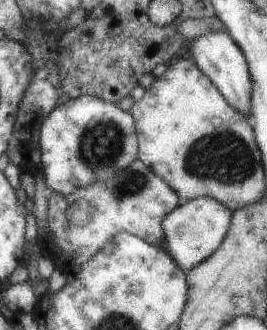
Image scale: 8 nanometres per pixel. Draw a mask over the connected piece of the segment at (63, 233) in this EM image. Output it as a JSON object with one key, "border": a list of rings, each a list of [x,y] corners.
{"border":[[[135,159],[131,165],[122,169],[117,175],[103,182],[93,182],[85,187],[77,188],[64,196],[57,192],[47,192],[46,207],[46,235],[47,253],[43,255],[50,259],[55,269],[67,273],[73,272],[90,257],[93,257],[105,243],[116,233],[128,234],[144,239],[147,243],[157,247],[163,246],[163,234],[160,221],[179,203],[178,195],[163,181],[145,167],[141,161]]]}

